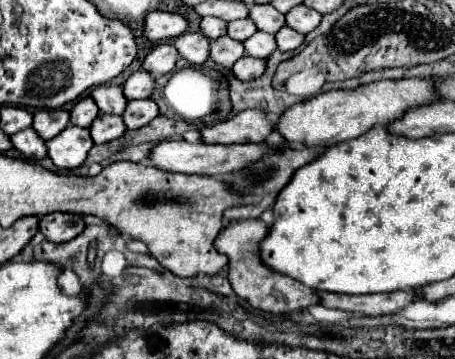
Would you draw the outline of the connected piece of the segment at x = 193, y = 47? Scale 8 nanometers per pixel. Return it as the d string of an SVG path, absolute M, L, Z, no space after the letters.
M200 32L180 34L172 44L176 46L178 54L180 54L184 60L188 60L188 62L192 62L192 64L196 64L196 66L200 66L200 64L204 64L204 62L208 60L210 40L204 38L204 34L200 34Z

